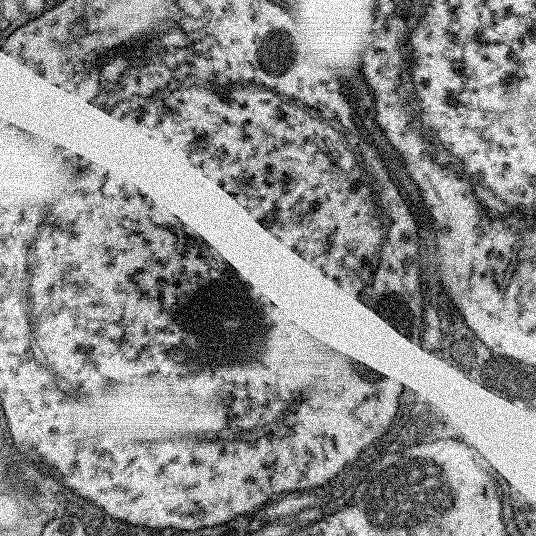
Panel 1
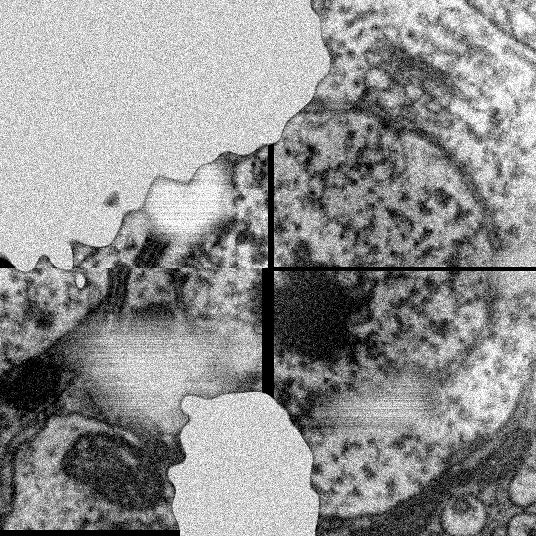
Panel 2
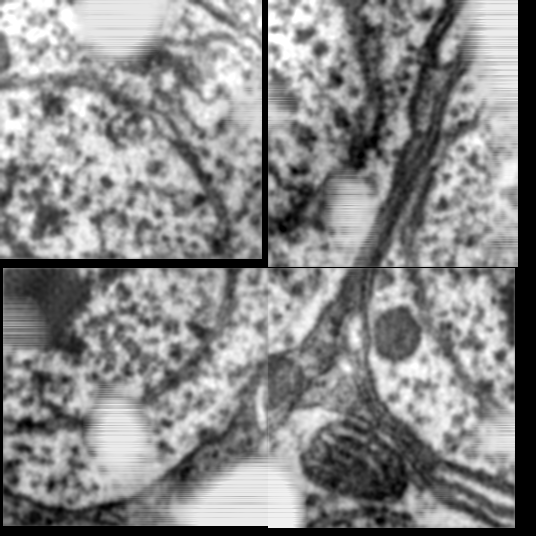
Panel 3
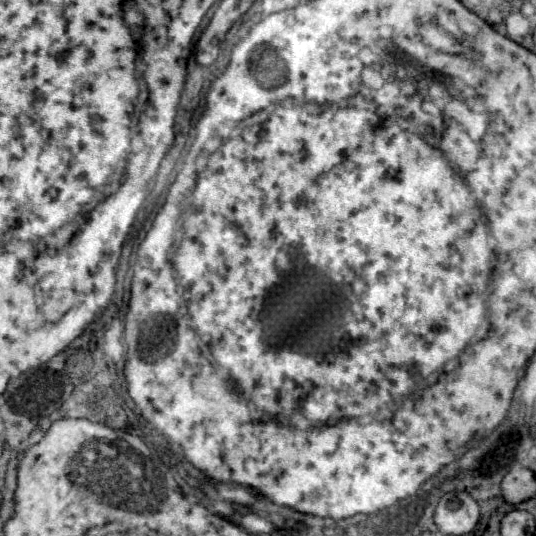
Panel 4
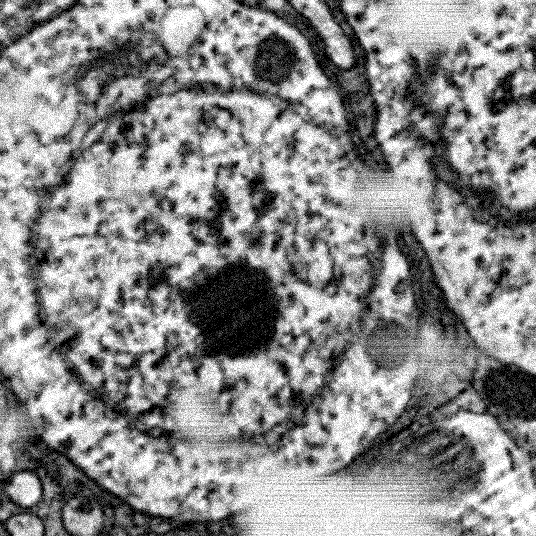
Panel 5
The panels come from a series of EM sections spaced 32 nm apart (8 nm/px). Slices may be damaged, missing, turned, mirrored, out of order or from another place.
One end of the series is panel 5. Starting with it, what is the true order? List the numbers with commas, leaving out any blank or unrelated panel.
5, 3, 1, 4, 2

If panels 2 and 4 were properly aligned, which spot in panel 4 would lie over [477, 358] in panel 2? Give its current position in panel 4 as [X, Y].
[471, 355]

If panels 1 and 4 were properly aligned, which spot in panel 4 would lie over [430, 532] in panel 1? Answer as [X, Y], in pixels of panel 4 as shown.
[89, 508]

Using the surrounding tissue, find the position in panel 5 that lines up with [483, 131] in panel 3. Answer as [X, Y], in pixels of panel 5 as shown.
[301, 132]

